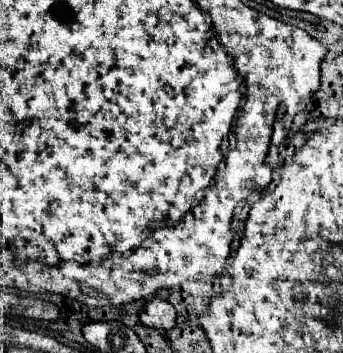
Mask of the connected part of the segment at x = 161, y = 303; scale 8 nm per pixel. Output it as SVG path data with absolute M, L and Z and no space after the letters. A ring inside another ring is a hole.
M162 298L150 300L140 312L140 322L156 330L172 330L176 326L176 310Z

